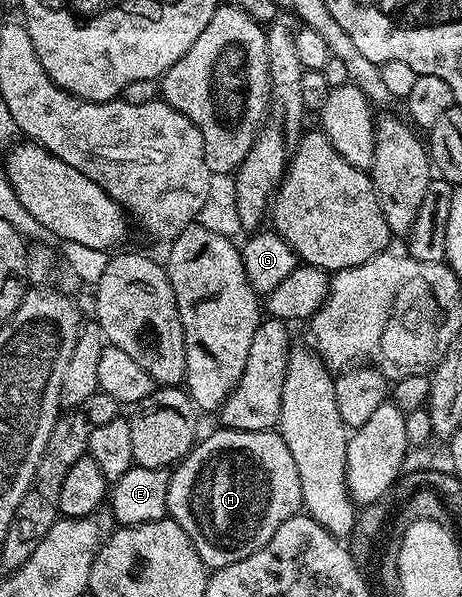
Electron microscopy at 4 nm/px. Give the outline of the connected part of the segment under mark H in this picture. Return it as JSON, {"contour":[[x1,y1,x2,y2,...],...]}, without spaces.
{"contour":[[222,427,220,431,211,433,206,440,204,438,198,439,188,456,172,469,167,490,167,502,165,503,168,515,179,526,183,526,183,530,193,540,195,550,199,550,199,558,203,558,206,568,210,570,231,566,231,562,239,562,239,558,247,558,251,554,255,554,255,550,264,546,271,538,271,534,275,534,275,530,279,530,279,526,283,526,283,522,287,522,287,518,298,515,303,508,301,487,299,486,299,469,295,467,295,458,291,458,291,450,287,450,287,442,283,442,280,431,240,432,234,428,226,427]]}

